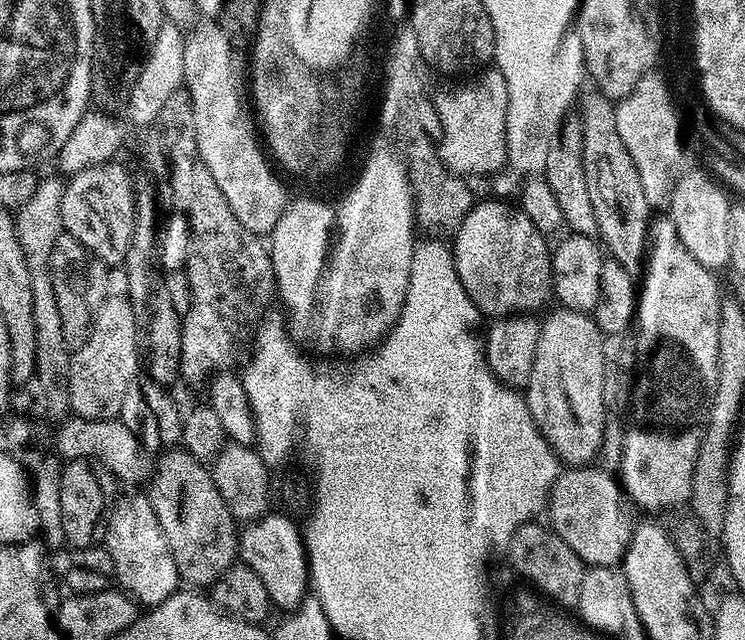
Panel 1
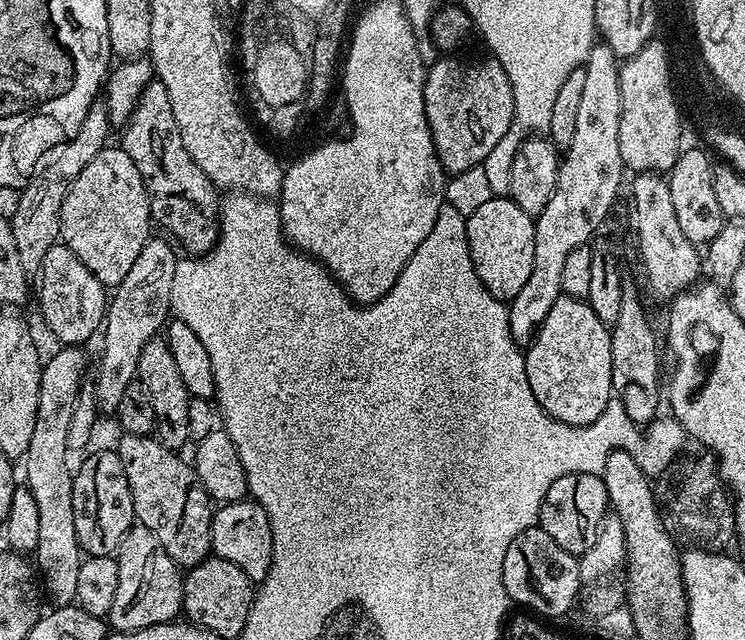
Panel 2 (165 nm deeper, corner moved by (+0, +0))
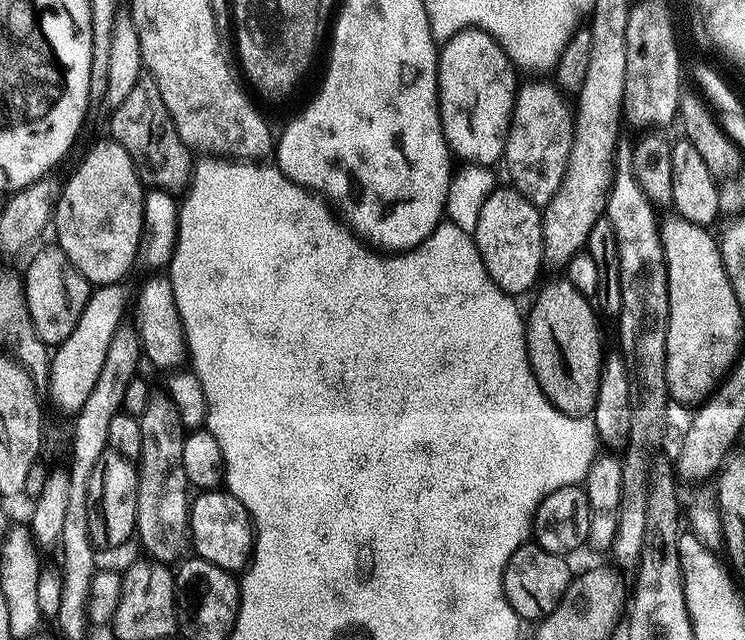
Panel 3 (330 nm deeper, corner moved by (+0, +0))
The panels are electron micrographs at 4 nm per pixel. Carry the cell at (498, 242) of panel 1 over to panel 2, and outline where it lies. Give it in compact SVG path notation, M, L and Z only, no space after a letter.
M493 196L478 210L466 216L466 234L470 246L470 258L482 286L494 294L494 298L510 302L526 286L530 270L534 270L534 217L526 214L508 196Z

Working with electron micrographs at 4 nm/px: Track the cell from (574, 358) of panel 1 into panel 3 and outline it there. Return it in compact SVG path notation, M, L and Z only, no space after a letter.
M567 278L552 280L544 289L542 288L535 293L536 305L526 312L528 361L532 373L538 378L538 386L542 386L546 398L554 407L562 410L562 414L591 416L598 398L600 367L604 365L606 355L606 348L600 345L600 324L596 321L596 312L588 305L591 304L589 297L574 290L574 286Z

